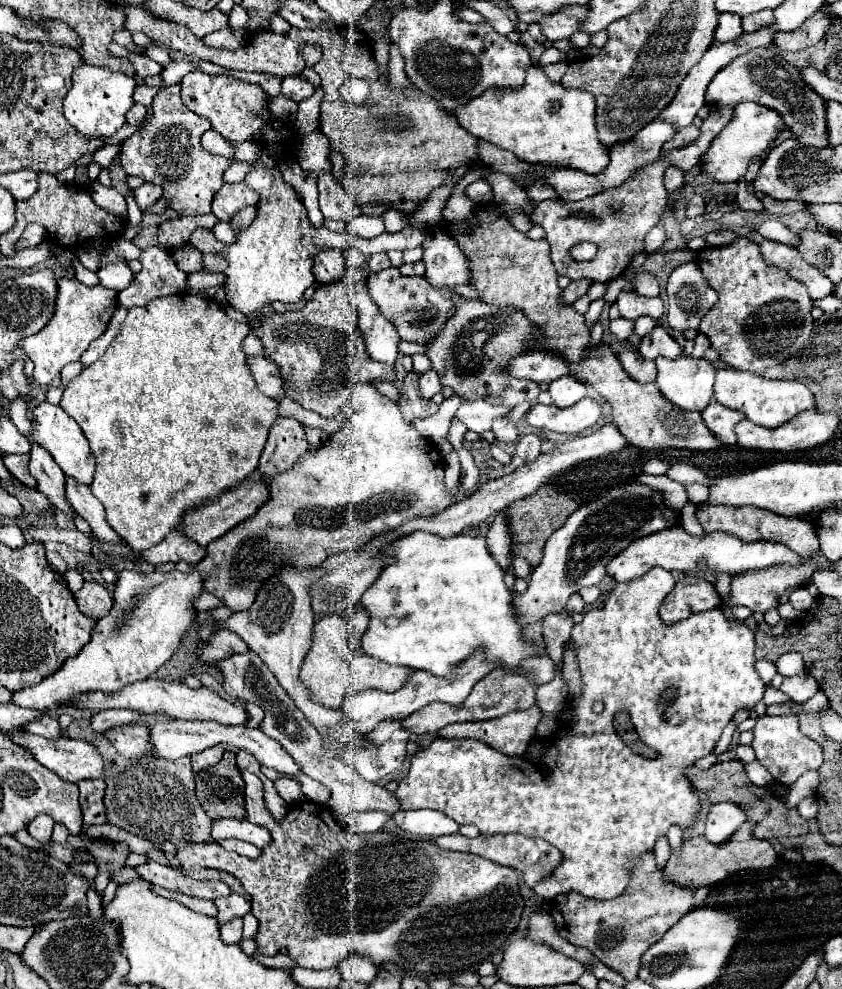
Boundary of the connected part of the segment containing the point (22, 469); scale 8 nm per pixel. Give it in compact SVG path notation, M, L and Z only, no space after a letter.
M15 454L3 456L3 462L5 462L7 470L9 470L21 484L25 484L25 486L29 486L29 488L37 488L37 480L35 480L35 478L29 474L29 470L27 470L27 460L29 460L27 454L23 454L23 456L15 456Z

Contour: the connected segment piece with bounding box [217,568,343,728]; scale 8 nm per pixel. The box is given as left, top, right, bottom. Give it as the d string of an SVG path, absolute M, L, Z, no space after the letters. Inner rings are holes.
M283 568L283 572L279 570L273 578L269 578L263 588L257 594L257 600L253 602L253 606L245 612L235 612L233 616L229 616L223 622L217 622L219 628L227 628L229 632L235 632L237 636L241 636L241 640L247 642L247 646L257 652L257 656L269 666L269 670L275 674L275 678L279 680L279 684L285 688L285 692L293 698L295 706L299 706L303 710L303 714L307 716L307 720L311 722L311 726L315 728L331 728L335 724L339 724L339 720L343 718L341 710L331 710L331 708L323 708L315 702L309 700L309 692L307 688L299 682L299 670L303 664L303 656L307 654L307 648L311 646L311 632L313 632L313 624L315 624L315 614L311 618L311 602L309 602L309 588L315 580L319 580L319 568L311 568L311 570L301 570L297 572L295 568Z

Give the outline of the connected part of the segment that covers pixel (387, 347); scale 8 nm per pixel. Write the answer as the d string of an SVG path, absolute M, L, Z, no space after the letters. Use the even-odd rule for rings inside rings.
M345 268L343 282L349 284L353 290L353 306L359 314L359 330L365 336L367 352L373 360L377 362L387 362L395 364L397 358L397 344L399 344L399 334L395 332L395 326L379 312L379 306L371 300L367 292L367 274L361 268Z

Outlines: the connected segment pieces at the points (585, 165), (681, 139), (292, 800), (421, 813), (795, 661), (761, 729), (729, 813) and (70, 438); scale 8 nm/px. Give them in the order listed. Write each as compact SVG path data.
M535 64L527 70L523 88L491 88L455 108L455 118L473 136L501 150L511 150L525 162L541 162L587 174L599 174L609 164L609 150L597 138L595 98L583 90L565 90L561 84L551 82Z
M691 124L691 126L679 130L679 132L673 136L673 140L669 140L669 142L663 146L663 152L673 150L673 148L681 148L681 146L687 146L687 144L691 144L697 136L699 136L699 128Z
M280 778L274 781L274 784L279 796L288 804L298 804L299 802L305 801L299 783L294 780L290 778Z
M399 810L393 820L401 830L417 836L439 836L459 830L459 824L435 810Z
M781 656L777 660L777 672L783 676L793 676L793 674L803 674L805 672L805 664L801 656Z
M793 714L761 716L761 718L757 718L753 732L755 732L755 738L753 738L751 748L755 750L757 760L771 772L771 776L779 784L791 786L803 772L819 770L823 764L823 748L799 730L799 718Z
M721 802L713 804L707 816L707 830L705 830L705 838L711 844L725 844L731 840L731 836L741 828L741 824L747 820L745 810L737 804Z
M41 402L33 408L33 430L29 434L31 442L37 442L41 448L45 448L55 462L59 464L59 468L63 470L63 474L75 478L79 484L91 484L93 480L93 472L95 472L95 458L89 450L89 442L83 436L81 428L77 426L75 420L71 420L61 406L53 406L49 402Z

